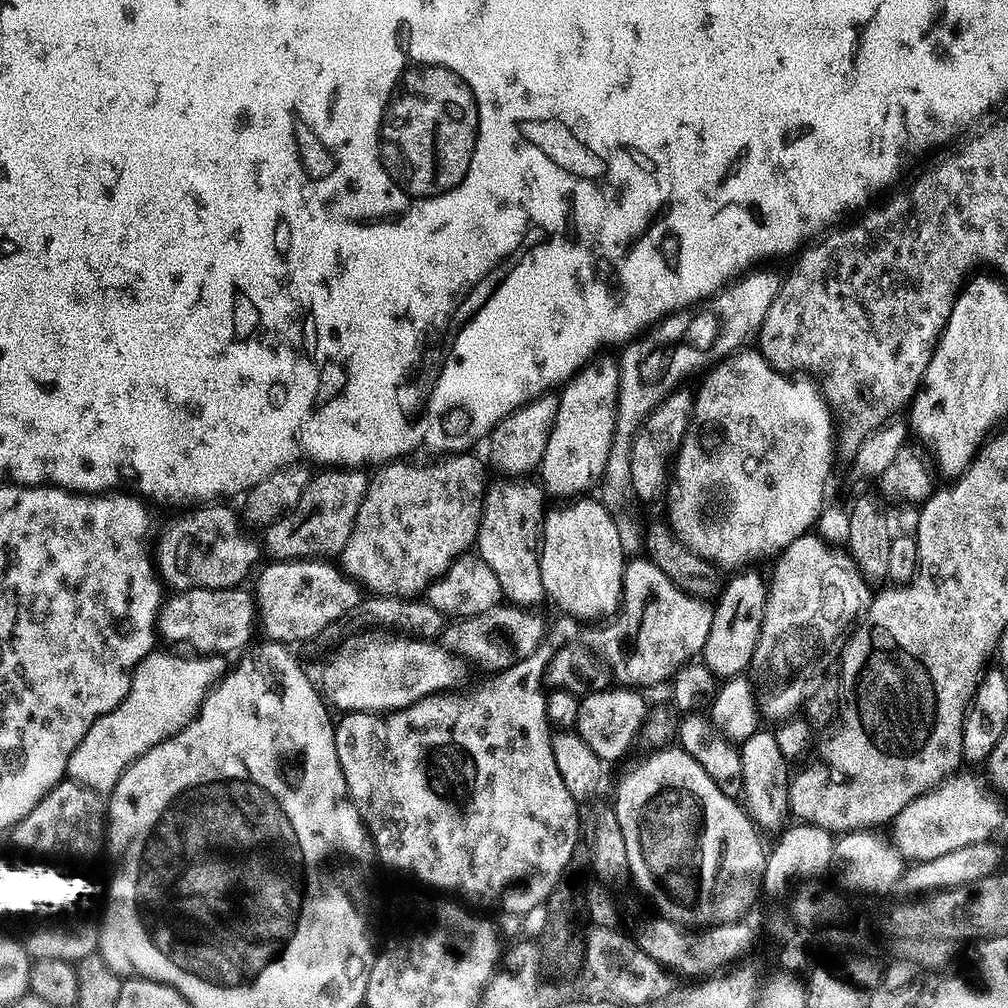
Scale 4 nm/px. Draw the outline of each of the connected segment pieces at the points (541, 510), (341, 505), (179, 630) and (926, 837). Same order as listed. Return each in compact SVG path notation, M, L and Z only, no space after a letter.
M499 478L484 490L484 508L480 514L480 529L475 551L490 566L498 578L503 599L512 606L536 606L545 599L540 573L538 537L546 515L546 493L532 478Z
M332 466L327 470L320 470L313 475L312 480L306 486L302 498L284 516L279 516L273 524L267 525L263 543L269 557L276 560L306 560L309 558L332 558L343 552L346 542L352 533L354 518L358 518L358 506L362 506L362 498L366 498L369 473L363 467L346 468Z
M247 587L235 588L187 588L185 592L169 595L160 609L158 632L161 637L173 640L176 644L189 644L189 649L200 654L239 653L249 643L252 631L258 628L258 607L251 591Z
M957 771L932 791L914 798L914 802L910 802L910 806L906 806L896 815L894 843L905 861L915 862L917 860L939 858L942 854L962 850L964 846L974 846L975 843L983 840L992 840L995 837L995 832L1003 826L1004 808L1000 805L999 798L1001 799L1001 797L994 791L992 784L983 775L981 777L975 776L972 772L964 771Z

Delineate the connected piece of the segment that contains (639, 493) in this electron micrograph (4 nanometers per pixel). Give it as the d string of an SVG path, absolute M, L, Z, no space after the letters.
M677 390L670 393L665 400L644 419L644 425L636 432L632 439L630 450L630 478L632 492L640 500L665 499L670 487L670 473L674 468L676 453L688 433L692 421L692 412L696 409L693 393Z

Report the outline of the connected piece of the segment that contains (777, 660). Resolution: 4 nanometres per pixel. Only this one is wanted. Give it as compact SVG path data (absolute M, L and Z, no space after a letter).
M805 534L795 539L790 546L779 553L774 563L776 566L772 574L773 581L768 584L762 630L750 665L750 679L761 713L767 719L769 716L772 722L779 722L793 715L803 705L810 691L810 685L817 679L815 676L819 674L820 667L831 658L832 651L834 656L846 633L857 623L858 617L867 608L870 584L859 571L849 552L838 546L829 546L816 534Z

